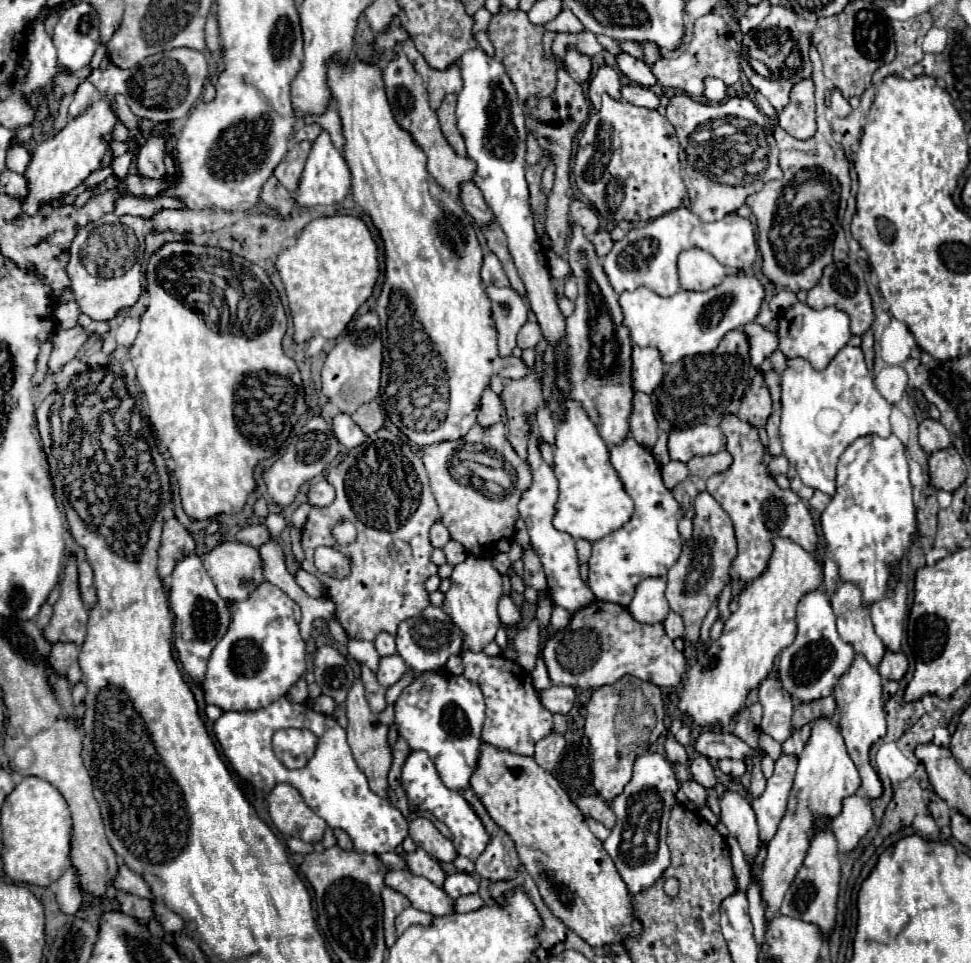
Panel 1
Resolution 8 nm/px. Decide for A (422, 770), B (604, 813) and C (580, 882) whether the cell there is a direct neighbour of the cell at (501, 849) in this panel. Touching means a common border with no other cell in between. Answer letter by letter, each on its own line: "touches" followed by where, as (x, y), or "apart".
A: touches (481, 822)
B: apart
C: touches (497, 823)

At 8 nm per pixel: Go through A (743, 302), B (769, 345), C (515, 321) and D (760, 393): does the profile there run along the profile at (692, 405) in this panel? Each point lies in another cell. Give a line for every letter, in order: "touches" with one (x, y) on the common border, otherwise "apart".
A: touches (706, 352)
B: touches (748, 348)
C: apart
D: touches (747, 388)

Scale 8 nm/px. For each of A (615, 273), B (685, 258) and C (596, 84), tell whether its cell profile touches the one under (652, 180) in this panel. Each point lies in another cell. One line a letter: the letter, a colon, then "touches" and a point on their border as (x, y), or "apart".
A: touches (658, 216)
B: apart
C: touches (601, 100)

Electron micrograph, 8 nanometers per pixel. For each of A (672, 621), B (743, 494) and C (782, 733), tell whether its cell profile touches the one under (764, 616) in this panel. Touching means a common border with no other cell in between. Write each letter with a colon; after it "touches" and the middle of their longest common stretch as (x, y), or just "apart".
A: apart
B: touches (772, 552)
C: touches (761, 681)

